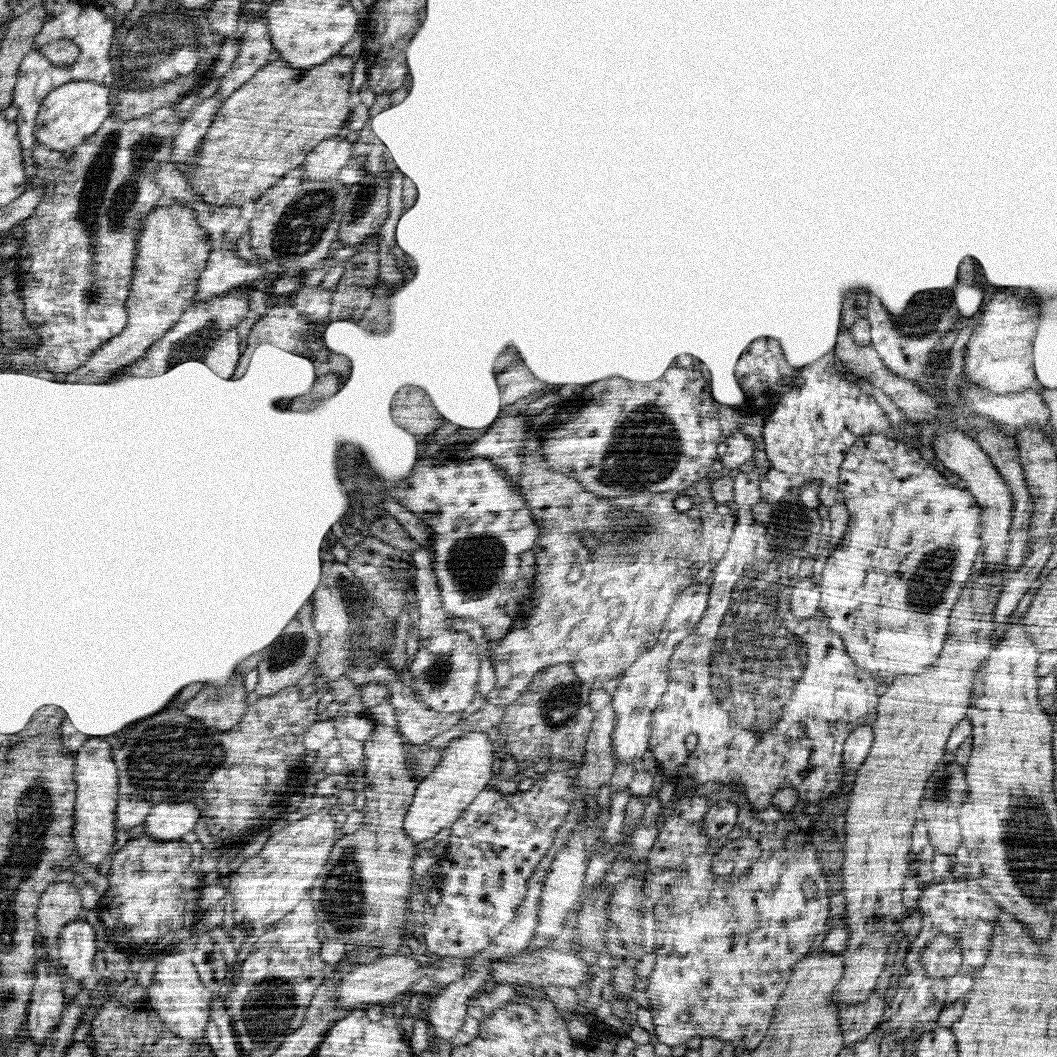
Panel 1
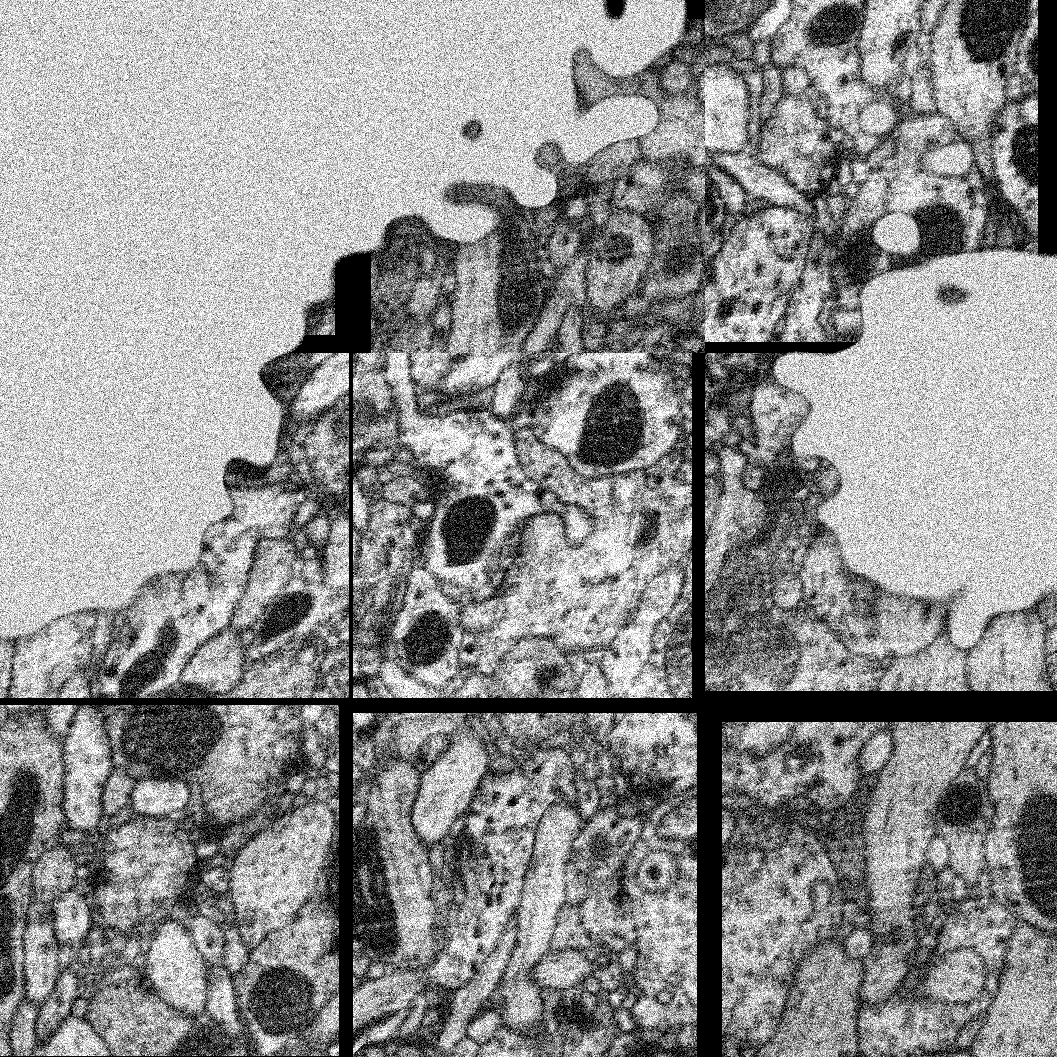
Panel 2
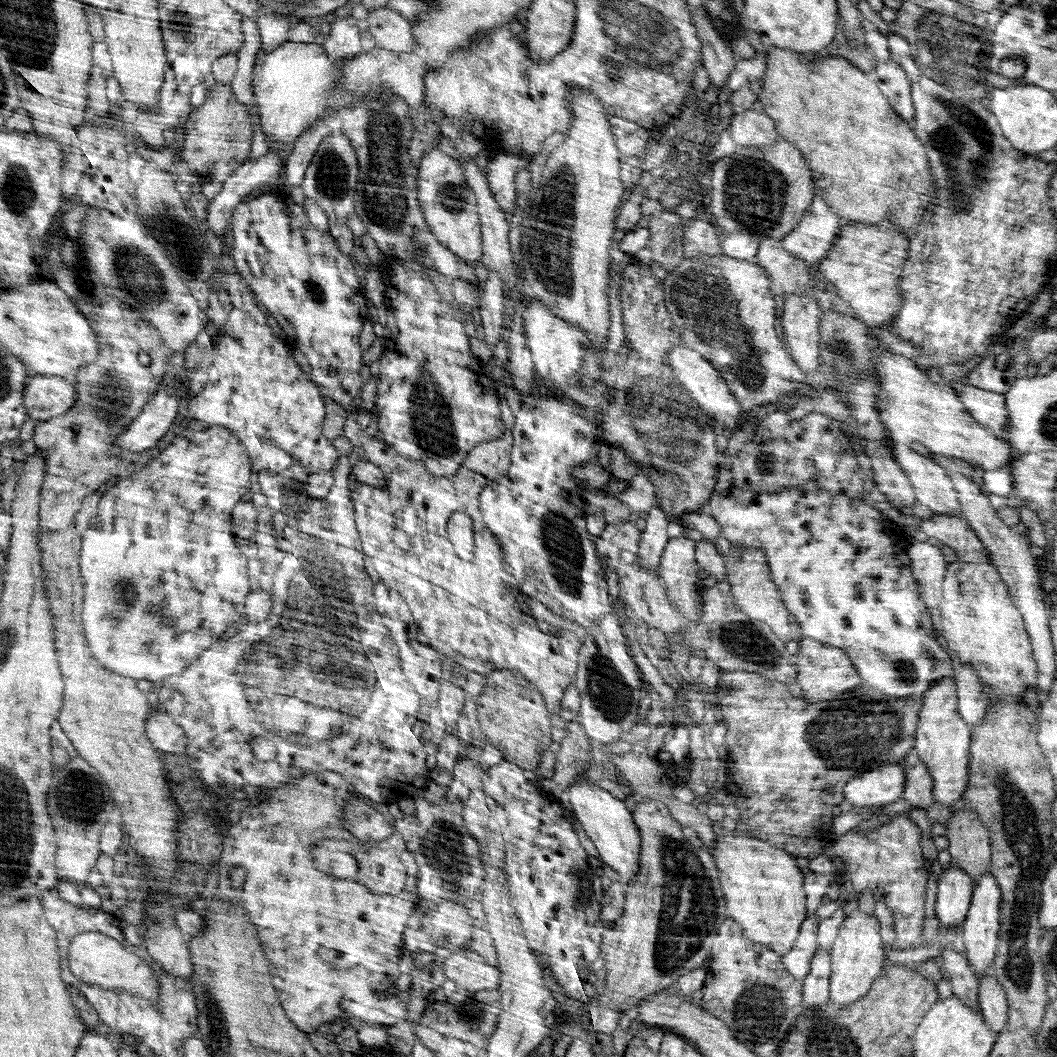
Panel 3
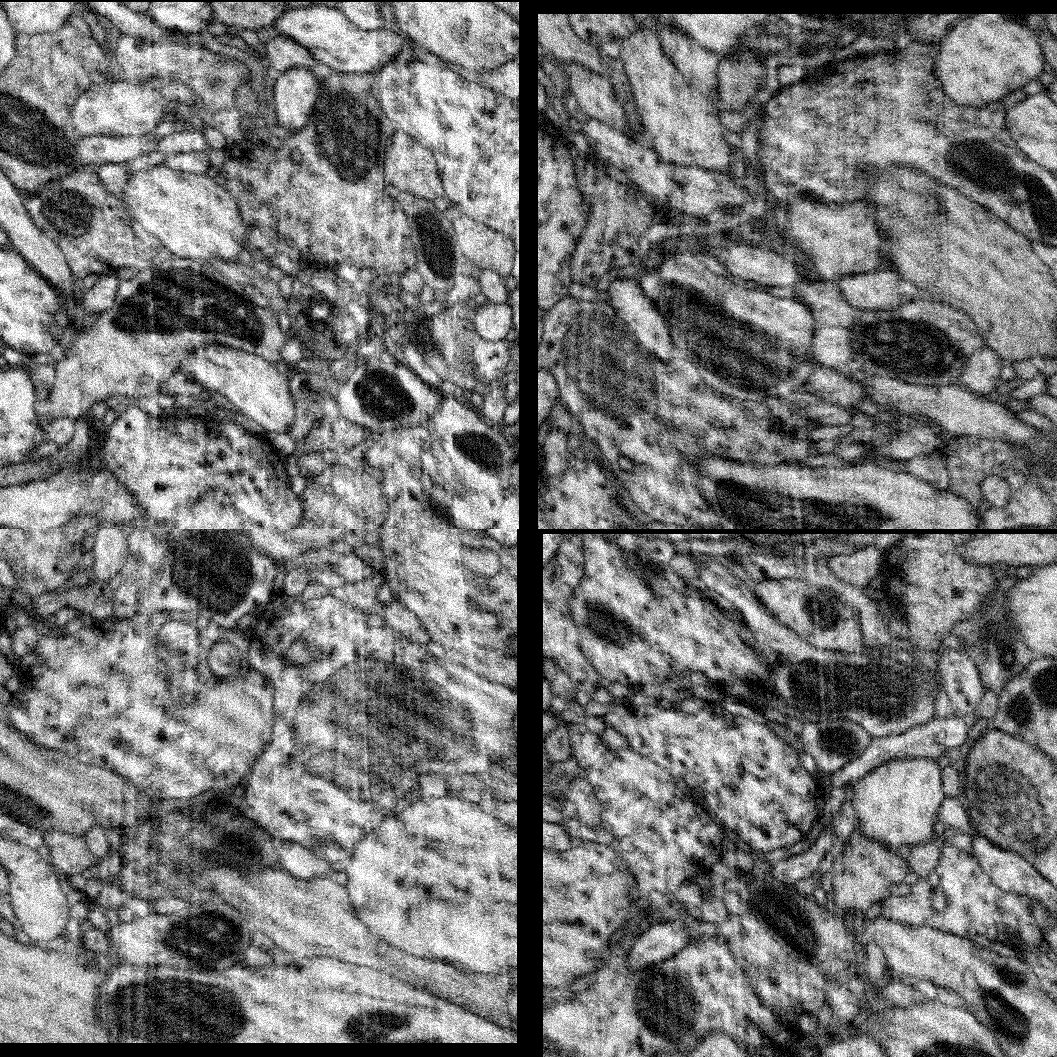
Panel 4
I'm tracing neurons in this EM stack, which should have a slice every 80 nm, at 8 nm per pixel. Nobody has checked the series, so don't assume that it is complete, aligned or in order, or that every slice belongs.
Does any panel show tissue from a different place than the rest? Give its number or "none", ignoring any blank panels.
none

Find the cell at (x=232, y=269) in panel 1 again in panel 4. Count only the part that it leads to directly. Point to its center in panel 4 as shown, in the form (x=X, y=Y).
(x=876, y=289)

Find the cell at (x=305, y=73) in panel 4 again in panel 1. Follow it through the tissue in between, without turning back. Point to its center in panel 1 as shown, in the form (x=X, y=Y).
(x=168, y=821)

